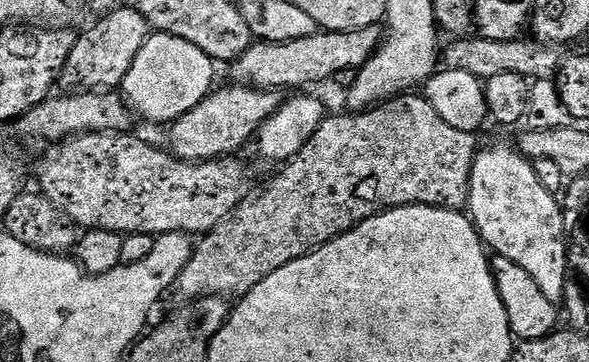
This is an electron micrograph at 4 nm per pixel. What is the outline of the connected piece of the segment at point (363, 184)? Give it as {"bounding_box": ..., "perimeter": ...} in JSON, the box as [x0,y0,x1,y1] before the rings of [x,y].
{"bounding_box":[172,92,480,304],"perimeter":[[[407,92],[369,110],[341,112],[342,114],[334,114],[331,118],[330,115],[323,117],[322,125],[304,144],[304,148],[300,148],[300,152],[283,165],[286,167],[259,194],[251,193],[244,198],[238,209],[226,221],[210,231],[209,234],[197,239],[188,264],[182,269],[180,276],[172,287],[172,294],[179,298],[177,301],[182,304],[189,304],[198,301],[200,298],[241,299],[243,294],[252,292],[252,288],[256,288],[256,284],[260,284],[265,278],[272,276],[272,272],[284,268],[284,264],[288,264],[292,260],[300,260],[305,254],[311,254],[313,250],[320,249],[321,246],[328,244],[333,238],[339,238],[341,234],[347,234],[364,220],[382,214],[386,210],[395,210],[401,206],[435,206],[441,210],[461,211],[467,205],[470,197],[470,173],[474,167],[474,159],[480,153],[479,135],[468,131],[460,131],[459,128],[446,124],[441,116],[437,114],[432,104],[429,103],[429,100],[425,96],[417,98],[418,96],[417,93]]]}

